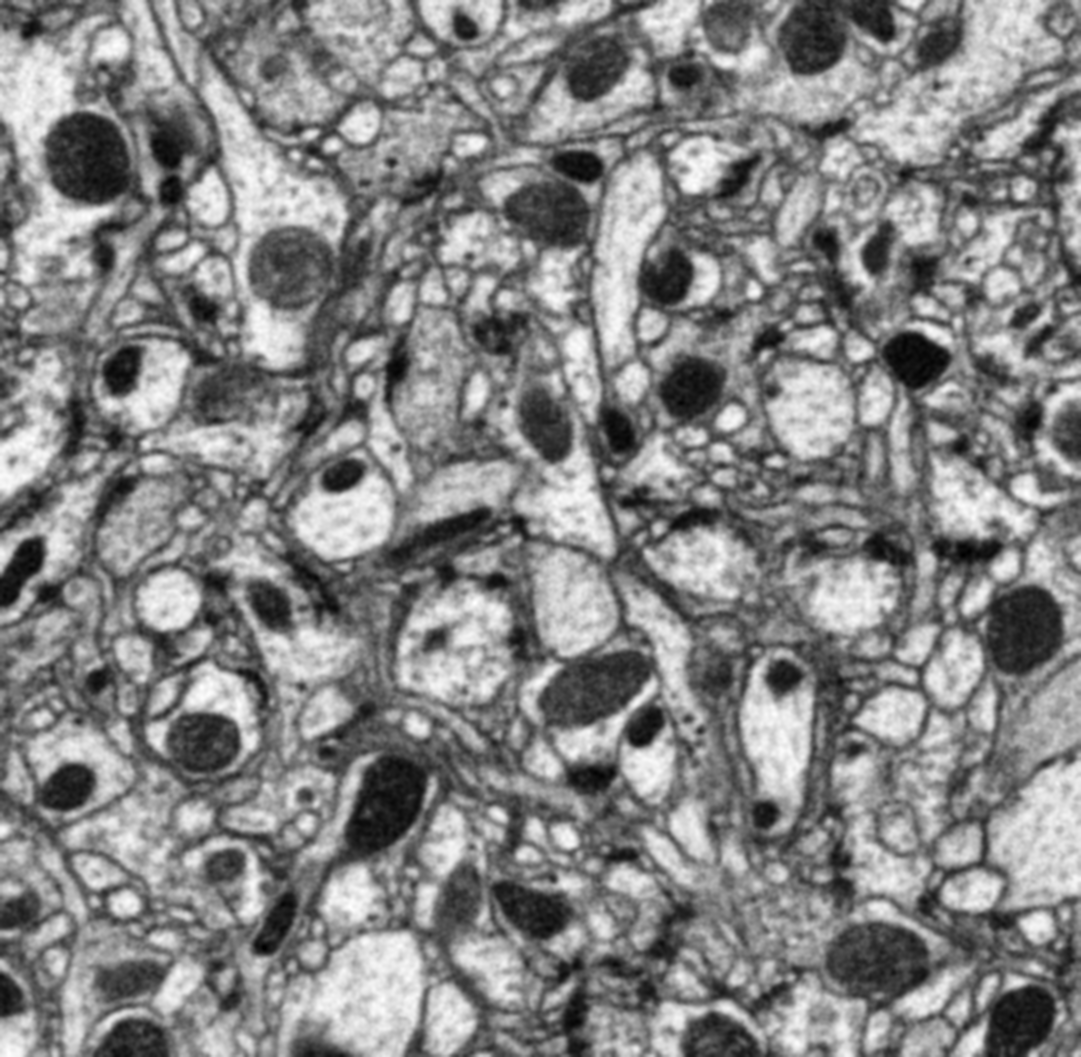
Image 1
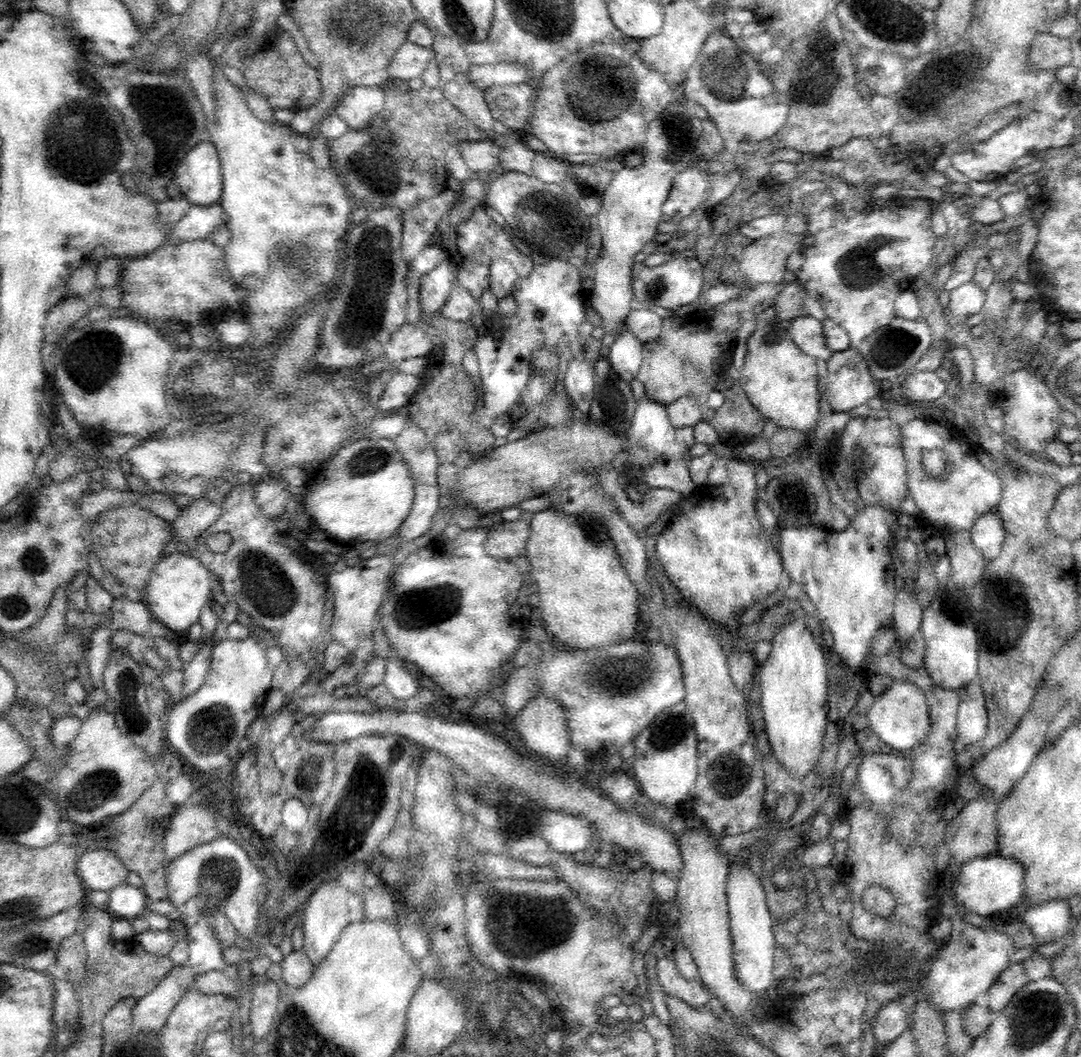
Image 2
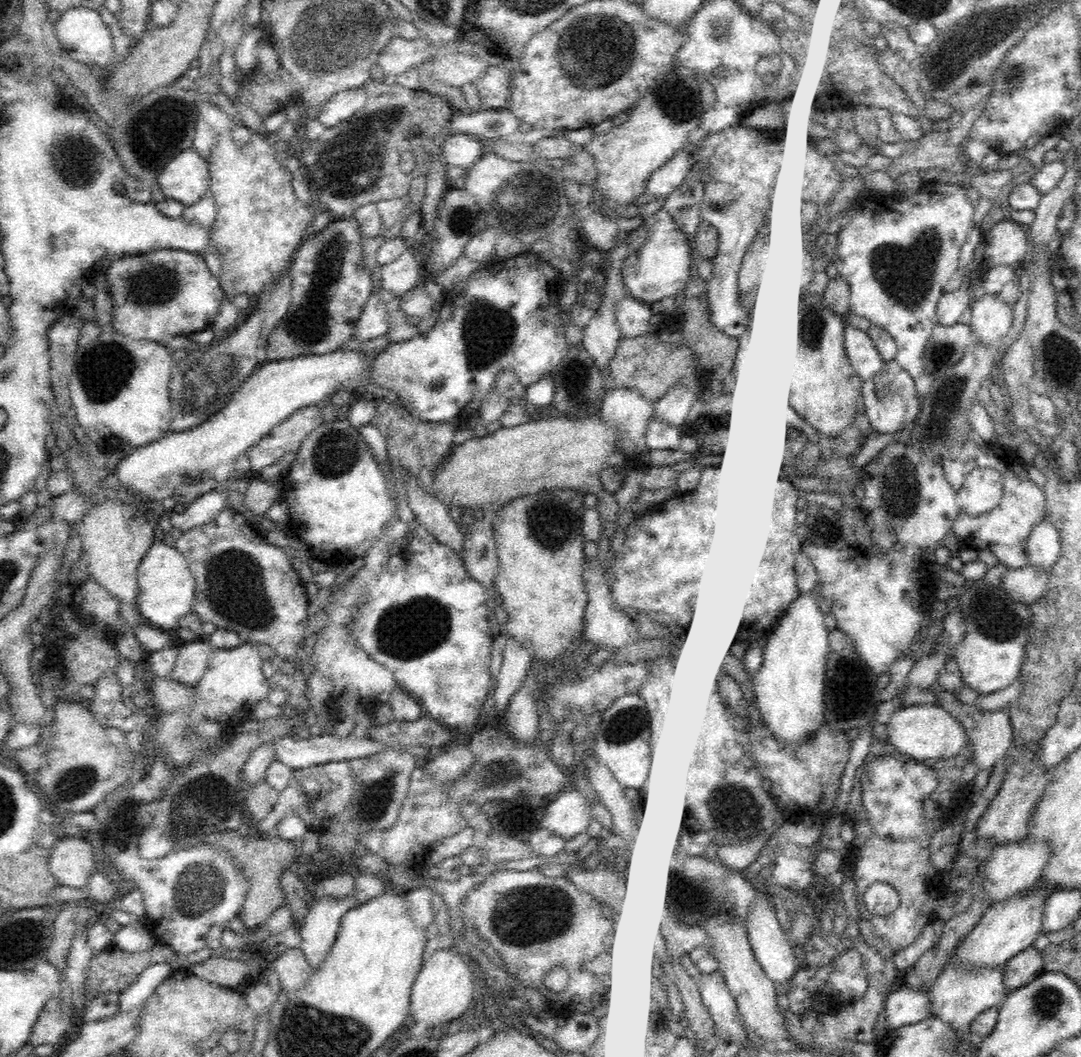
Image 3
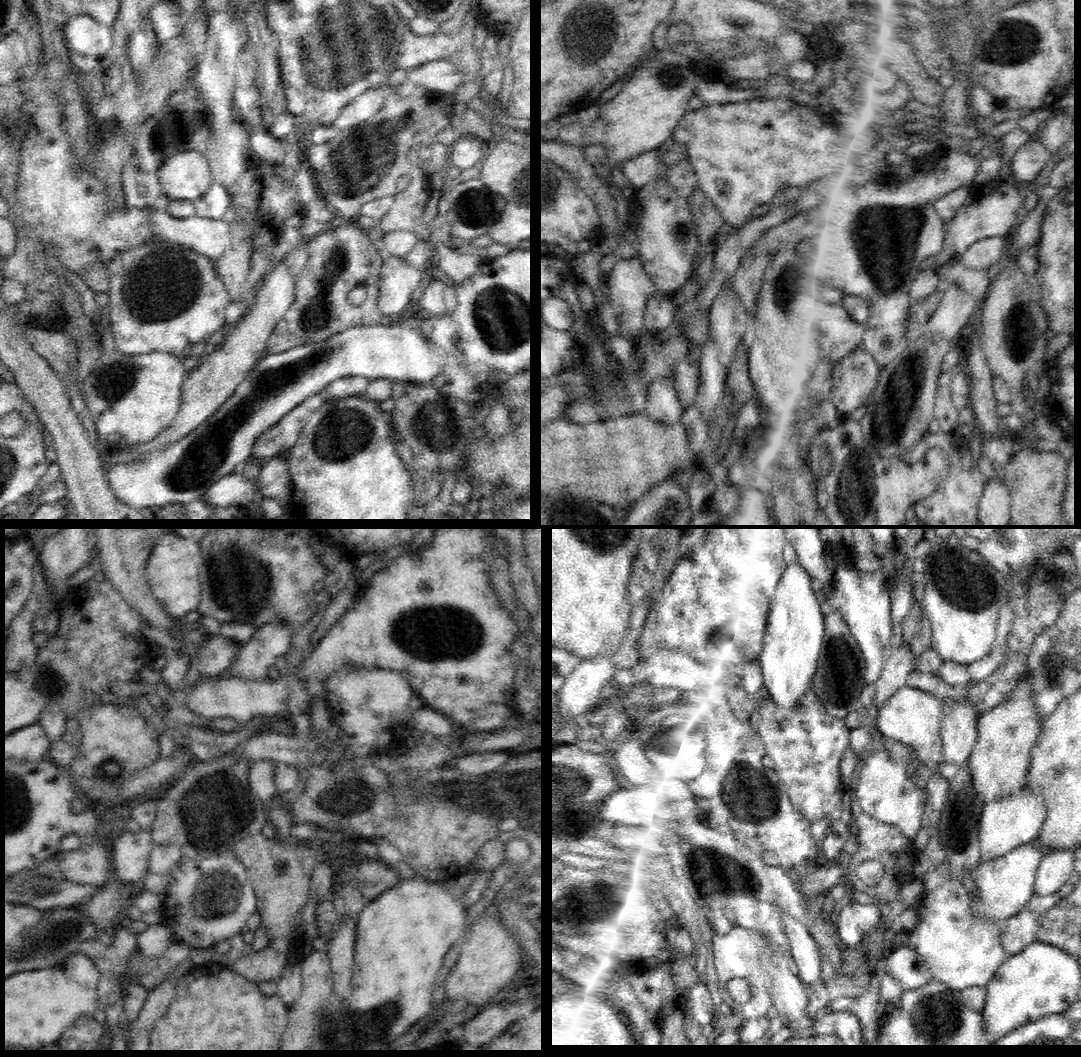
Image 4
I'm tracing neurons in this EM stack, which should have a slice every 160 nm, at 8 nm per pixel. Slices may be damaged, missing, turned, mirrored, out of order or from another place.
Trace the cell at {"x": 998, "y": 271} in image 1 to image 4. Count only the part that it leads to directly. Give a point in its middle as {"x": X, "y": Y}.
{"x": 955, "y": 310}

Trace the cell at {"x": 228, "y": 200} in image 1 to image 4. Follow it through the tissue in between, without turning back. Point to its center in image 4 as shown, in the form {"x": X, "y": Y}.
{"x": 185, "y": 176}

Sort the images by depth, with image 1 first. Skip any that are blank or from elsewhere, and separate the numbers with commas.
1, 2, 3, 4

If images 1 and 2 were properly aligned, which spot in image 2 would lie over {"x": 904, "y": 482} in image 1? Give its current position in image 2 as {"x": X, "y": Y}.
{"x": 879, "y": 462}

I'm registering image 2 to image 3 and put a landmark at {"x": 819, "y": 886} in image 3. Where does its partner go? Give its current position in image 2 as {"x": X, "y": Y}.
{"x": 809, "y": 890}

